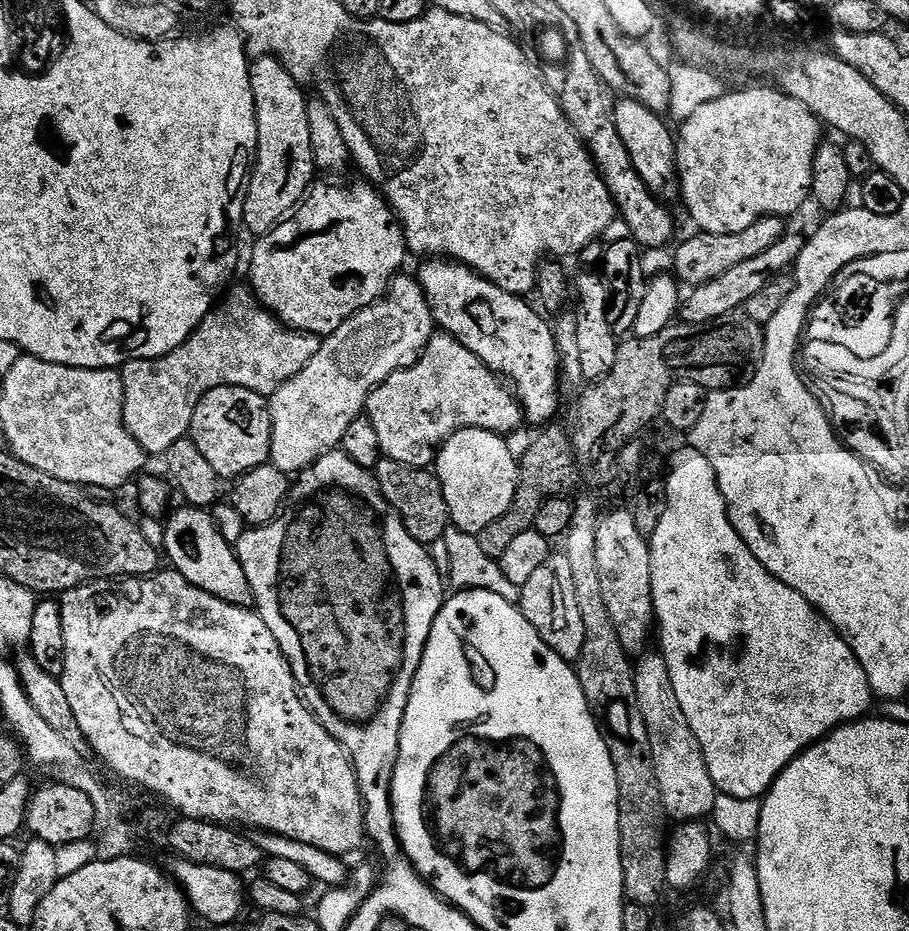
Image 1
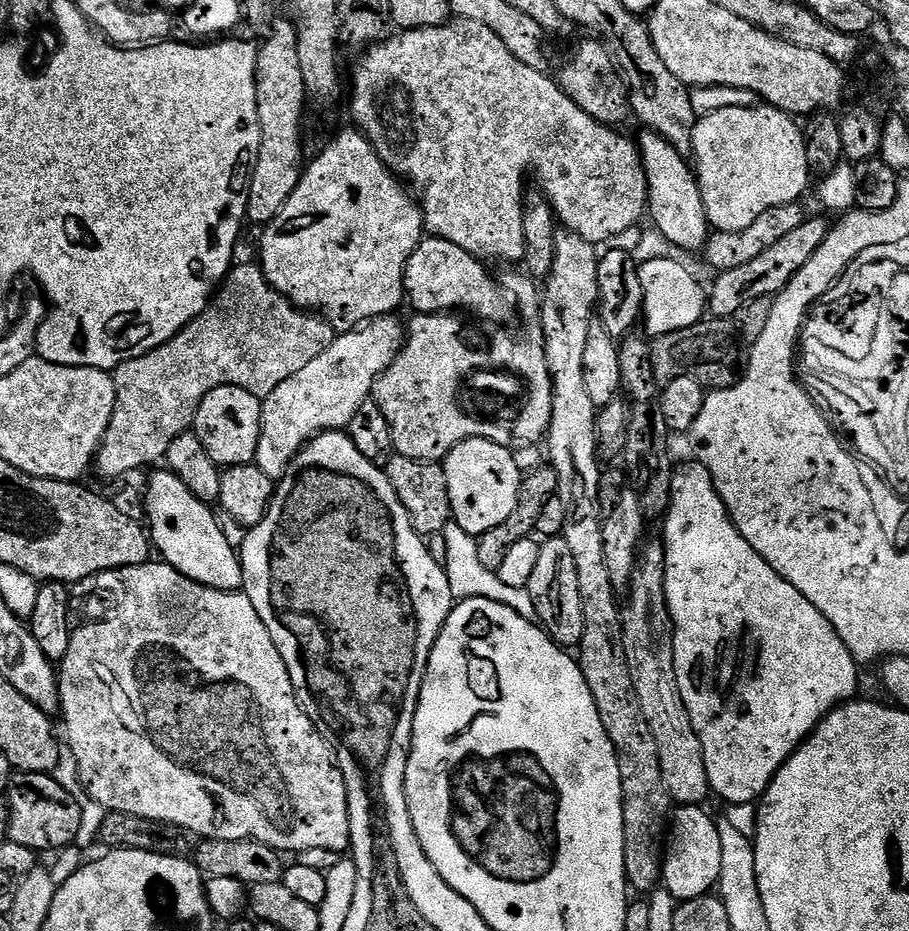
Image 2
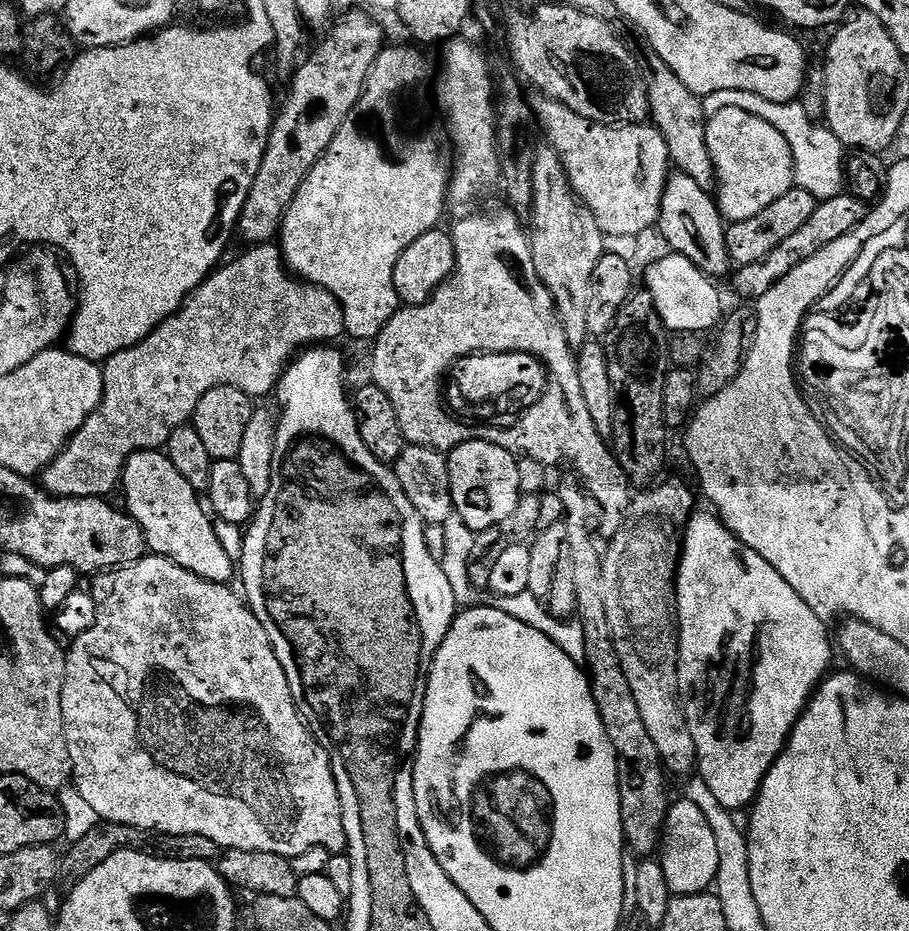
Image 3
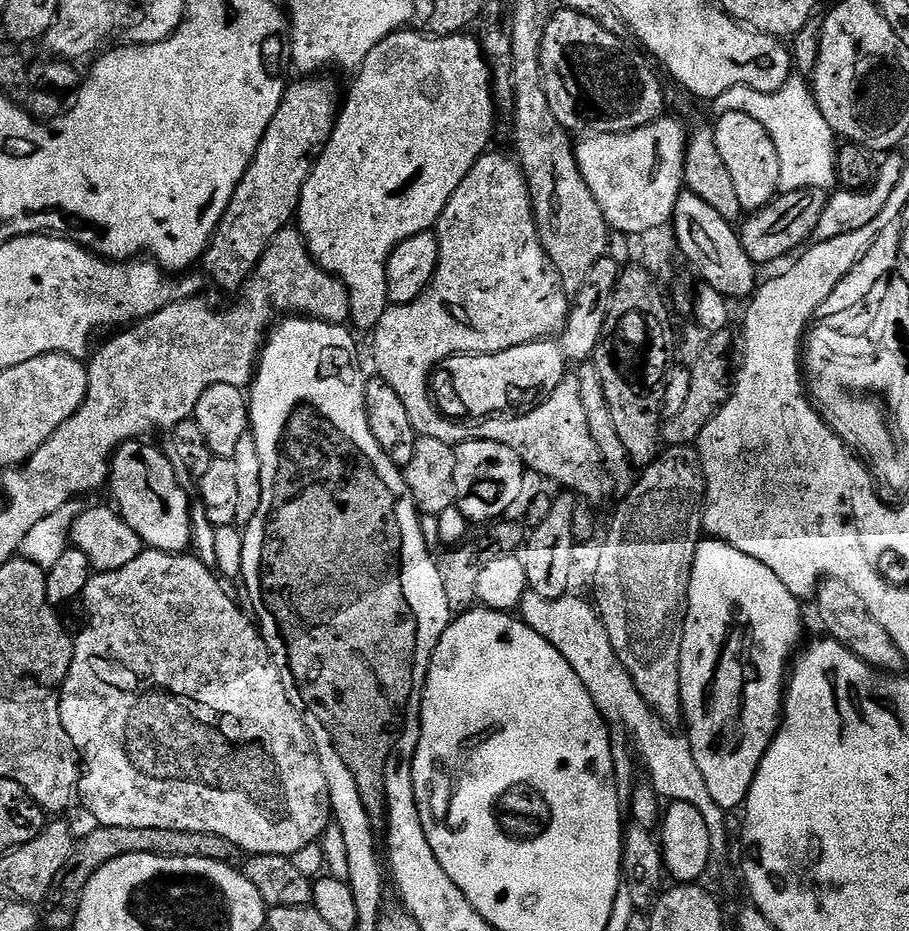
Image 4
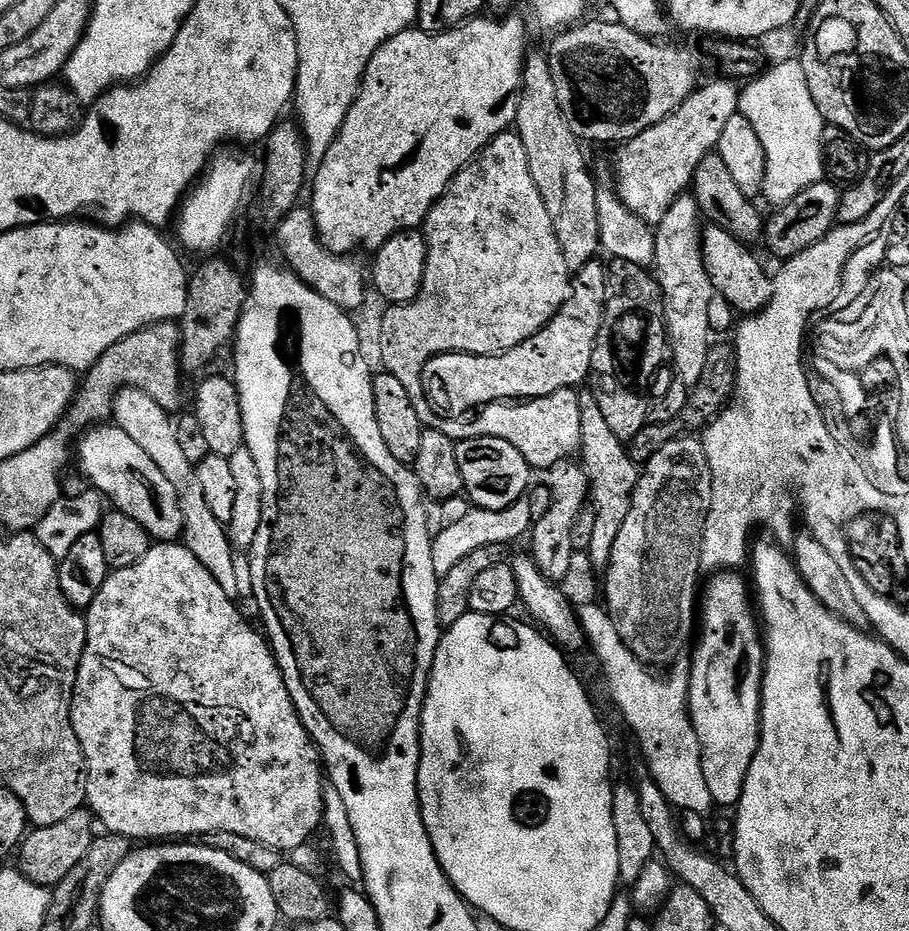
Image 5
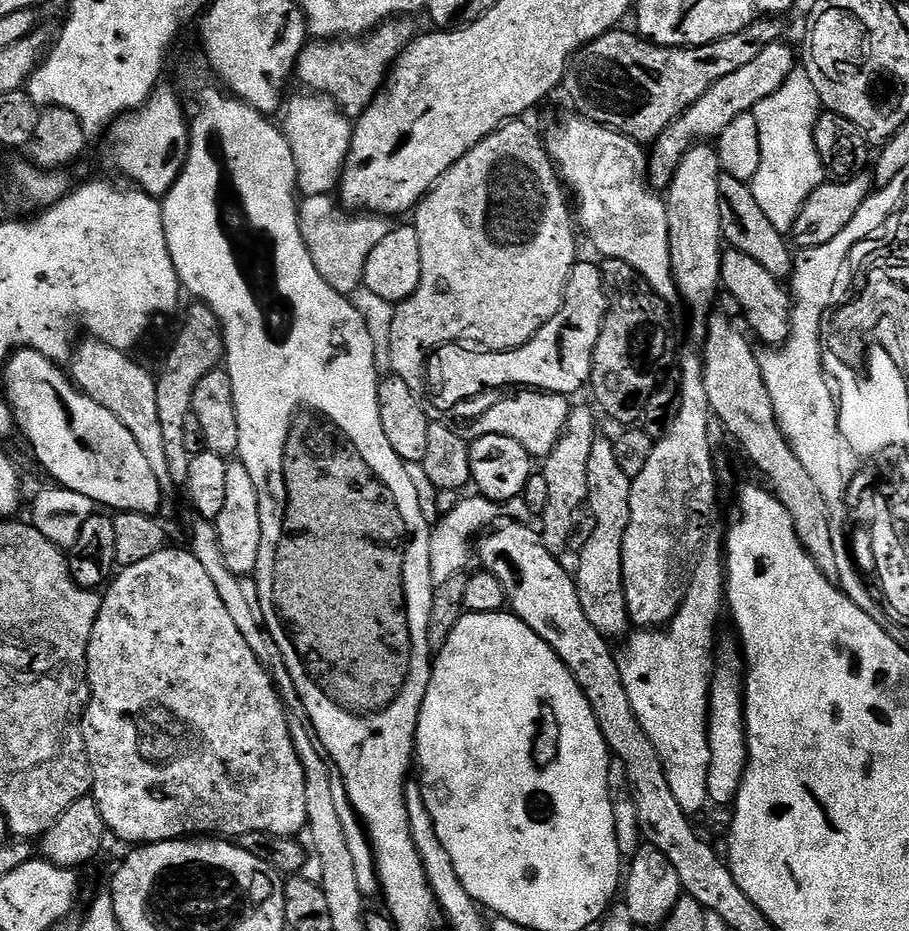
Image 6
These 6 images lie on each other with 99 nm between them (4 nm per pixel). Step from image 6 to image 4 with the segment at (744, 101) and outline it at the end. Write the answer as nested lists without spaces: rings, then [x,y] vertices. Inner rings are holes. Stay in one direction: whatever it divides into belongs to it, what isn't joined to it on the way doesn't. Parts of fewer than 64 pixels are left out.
[[[661,118],[655,124],[647,124],[629,132],[601,136],[588,134],[581,139],[584,140],[581,144],[579,141],[575,145],[576,161],[582,178],[586,186],[590,186],[590,194],[594,194],[598,206],[602,206],[602,214],[613,233],[624,232],[625,237],[640,235],[671,221],[680,193],[685,191],[684,157],[688,150],[689,135],[689,129],[684,129],[682,121]]]

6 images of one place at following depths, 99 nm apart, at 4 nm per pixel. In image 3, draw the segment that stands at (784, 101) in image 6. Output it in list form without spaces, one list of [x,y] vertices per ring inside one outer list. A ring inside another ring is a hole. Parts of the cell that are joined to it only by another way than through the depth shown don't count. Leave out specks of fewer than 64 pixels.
[[[722,90],[703,97],[703,101],[704,115],[707,117],[718,114],[718,110],[733,108],[746,110],[746,114],[754,114],[762,118],[762,122],[770,122],[770,126],[774,126],[774,130],[778,130],[778,134],[782,134],[786,142],[790,144],[790,154],[794,158],[795,187],[814,194],[817,202],[829,200],[845,191],[846,149],[844,143],[829,128],[811,121],[799,102],[791,104],[766,102],[766,98],[758,98],[758,94],[750,94],[742,90]]]

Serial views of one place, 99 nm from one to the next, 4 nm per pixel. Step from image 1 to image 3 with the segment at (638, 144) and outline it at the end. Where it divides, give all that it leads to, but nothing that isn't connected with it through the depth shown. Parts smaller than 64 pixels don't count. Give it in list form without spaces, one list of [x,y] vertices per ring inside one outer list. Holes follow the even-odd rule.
[[[673,171],[669,175],[662,194],[658,229],[673,253],[684,255],[705,275],[711,278],[729,275],[726,221],[720,214],[713,193],[709,189],[698,186],[694,178],[686,178],[686,174],[678,171]]]

